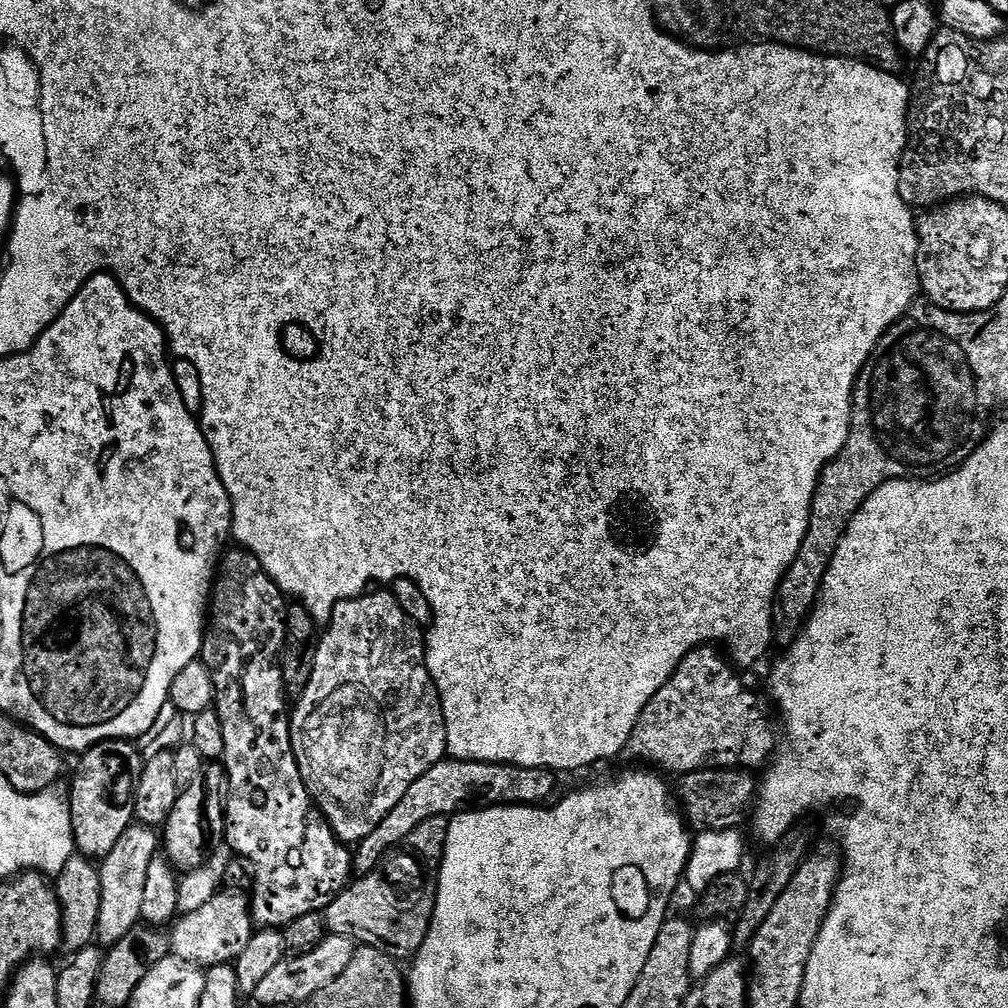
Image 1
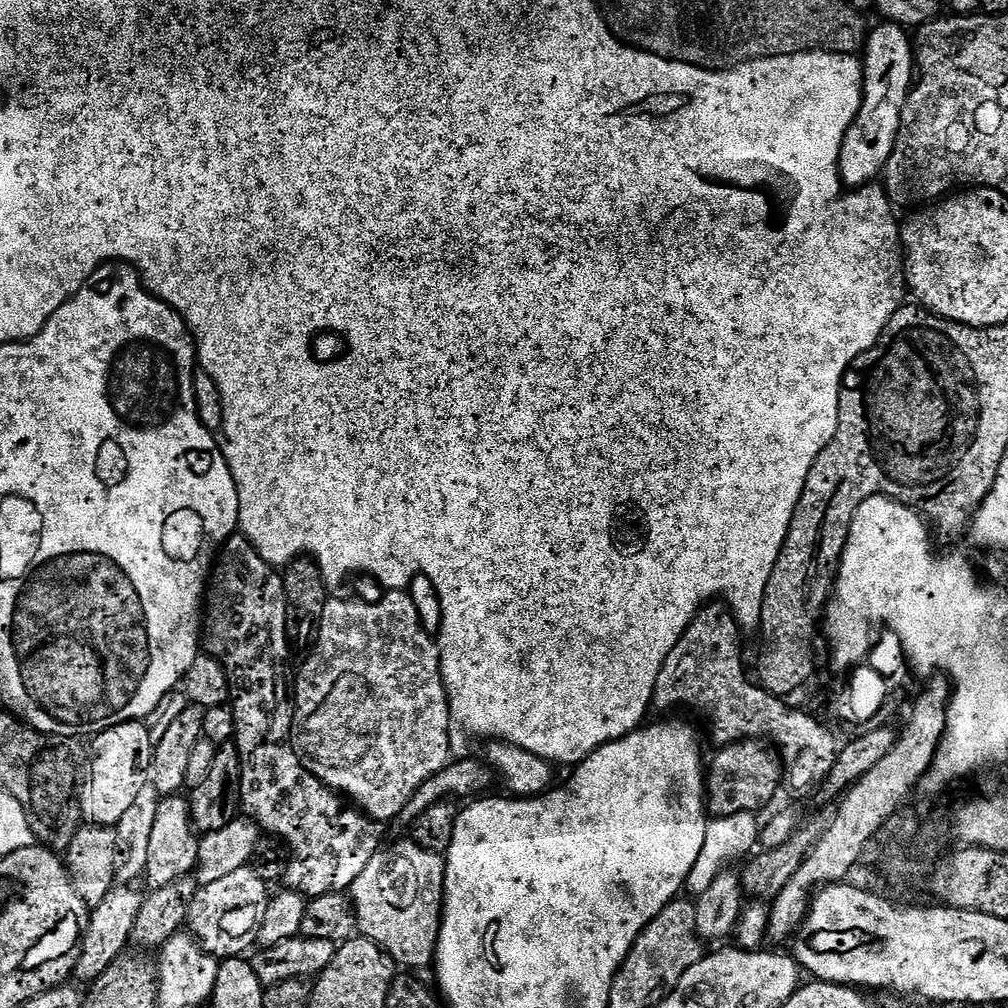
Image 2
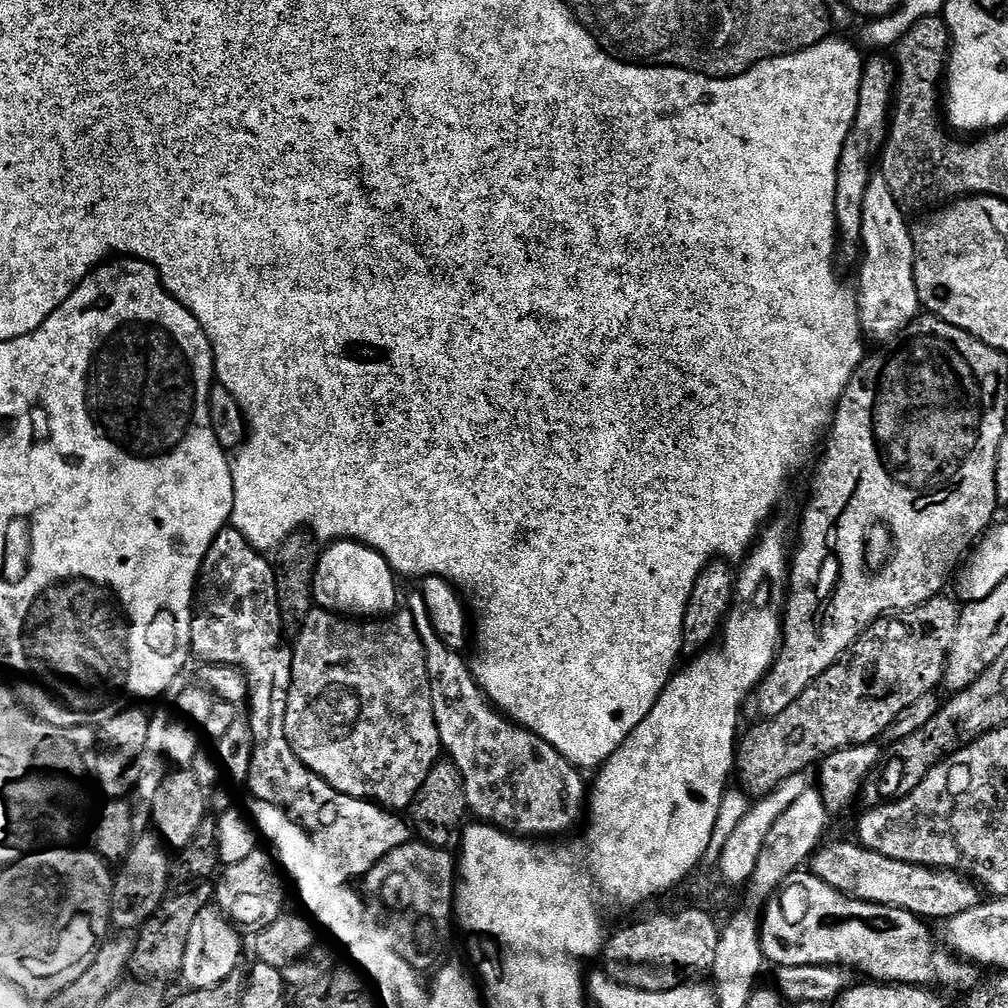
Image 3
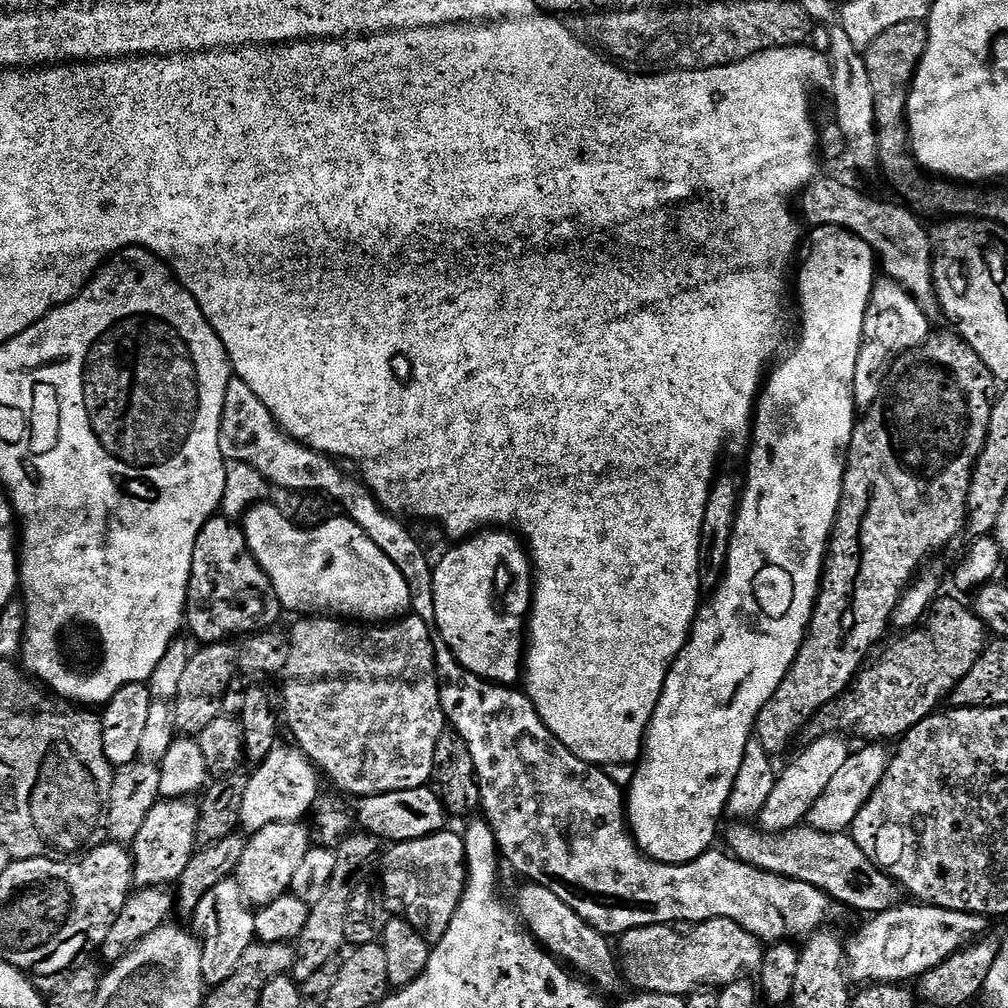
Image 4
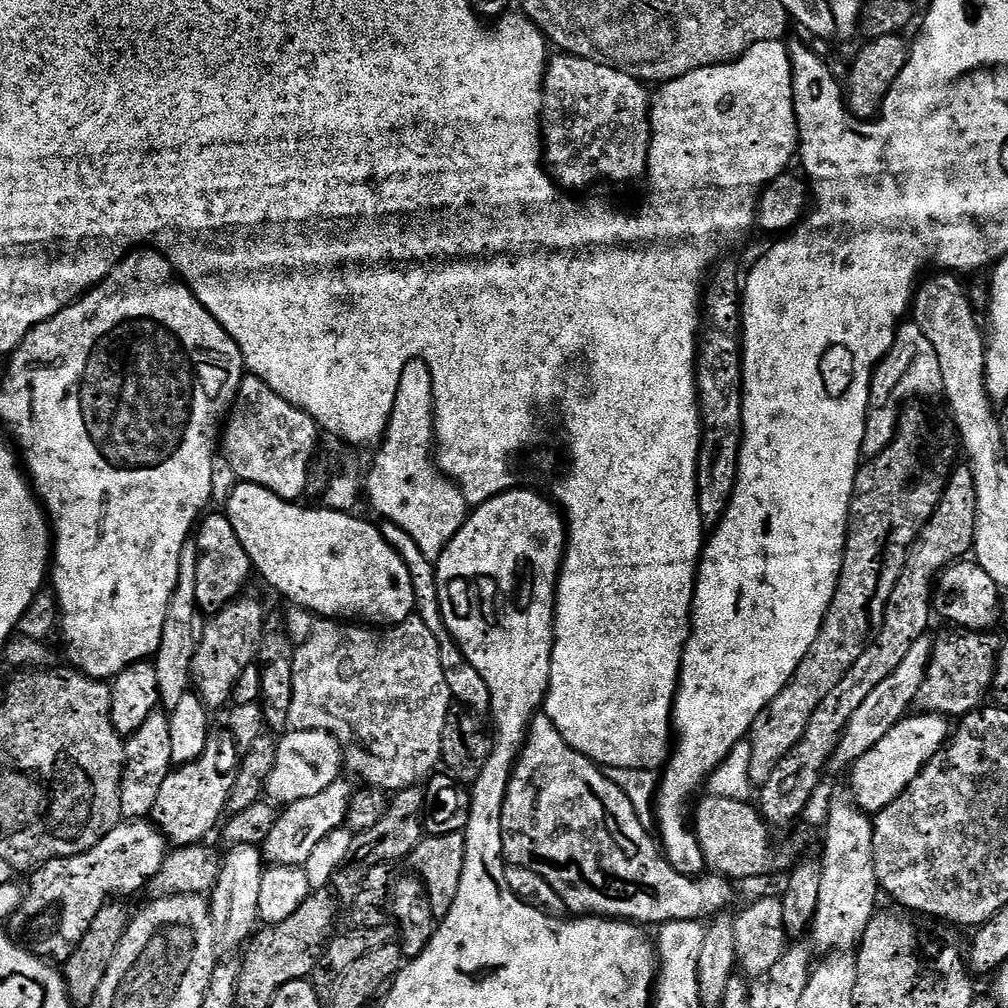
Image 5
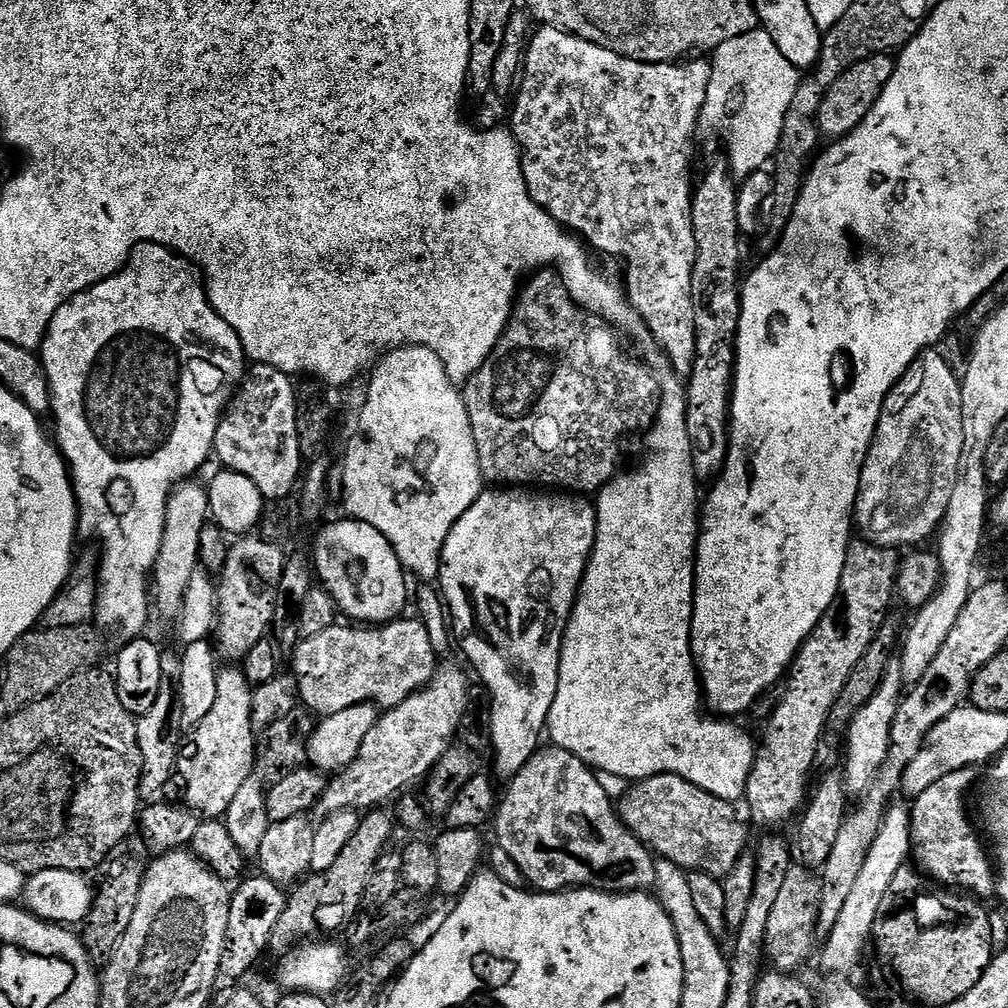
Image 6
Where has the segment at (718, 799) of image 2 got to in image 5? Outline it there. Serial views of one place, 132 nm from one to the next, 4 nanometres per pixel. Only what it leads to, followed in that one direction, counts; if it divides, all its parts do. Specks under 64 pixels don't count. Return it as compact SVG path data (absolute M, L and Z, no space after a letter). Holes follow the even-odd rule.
M948 630L932 646L932 661L928 673L916 695L915 707L921 713L945 718L963 718L976 711L989 699L992 680L996 677L996 663L1000 657L1001 637L991 631L969 632Z

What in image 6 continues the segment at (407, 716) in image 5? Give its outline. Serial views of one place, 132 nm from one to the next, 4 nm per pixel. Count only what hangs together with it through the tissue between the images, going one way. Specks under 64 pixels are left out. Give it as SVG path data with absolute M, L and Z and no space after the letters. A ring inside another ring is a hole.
M397 618L391 623L383 623L379 626L350 626L354 628L347 628L341 622L336 622L331 628L323 630L320 634L314 634L313 637L303 637L300 643L296 645L292 656L292 668L290 668L291 675L295 676L298 682L298 690L300 691L299 703L307 708L311 713L317 717L323 718L325 716L333 716L338 710L346 710L355 704L366 704L375 702L381 709L387 710L398 707L400 703L406 701L411 695L420 689L426 687L430 683L432 676L435 674L438 665L438 654L434 650L434 646L430 642L430 634L426 634L426 626L423 620L419 618Z

